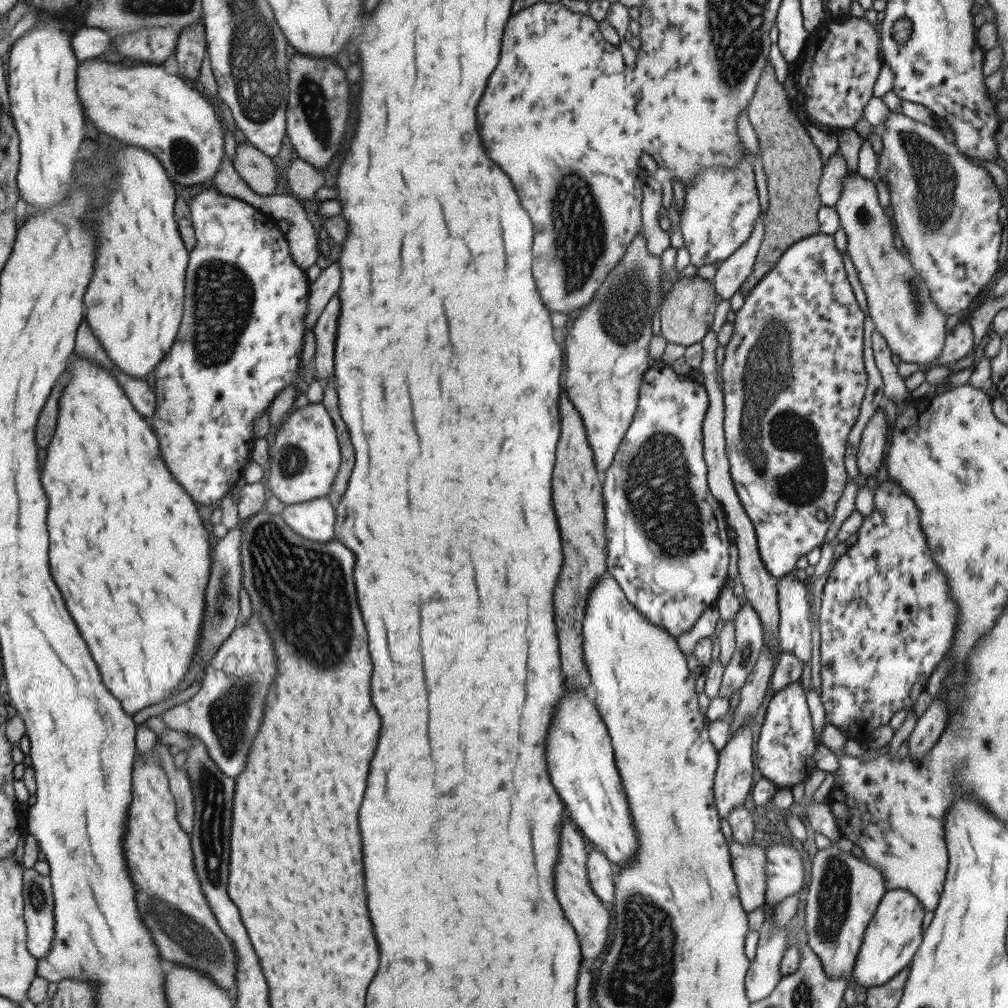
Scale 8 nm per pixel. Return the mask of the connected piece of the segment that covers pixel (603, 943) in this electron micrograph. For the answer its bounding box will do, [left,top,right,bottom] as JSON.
[554,817,611,962]

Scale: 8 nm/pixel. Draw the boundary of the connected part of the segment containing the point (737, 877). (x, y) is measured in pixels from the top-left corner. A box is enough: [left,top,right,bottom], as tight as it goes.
[727,843,765,913]

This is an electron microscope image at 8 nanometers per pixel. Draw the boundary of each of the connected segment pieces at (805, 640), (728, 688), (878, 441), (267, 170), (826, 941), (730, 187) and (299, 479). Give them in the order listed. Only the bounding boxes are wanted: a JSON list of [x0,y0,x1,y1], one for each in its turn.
[[776,571,811,668],[717,603,764,698],[856,408,886,476],[232,143,277,196],[803,842,886,982],[679,157,760,267],[264,403,340,505]]

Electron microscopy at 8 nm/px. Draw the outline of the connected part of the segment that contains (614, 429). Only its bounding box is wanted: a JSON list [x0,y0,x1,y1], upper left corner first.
[549,229,663,473]

